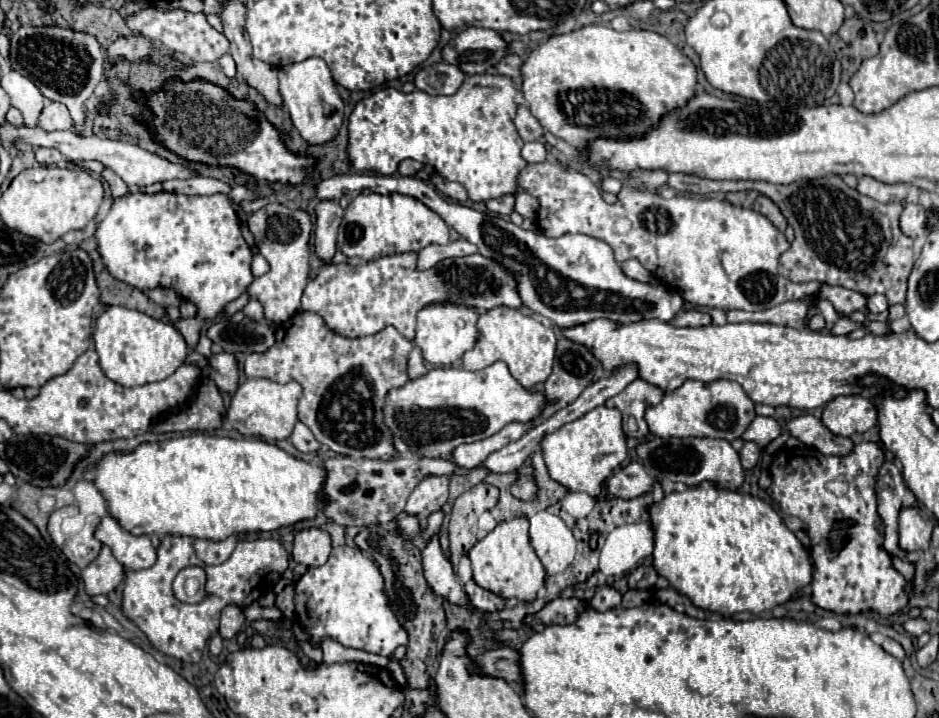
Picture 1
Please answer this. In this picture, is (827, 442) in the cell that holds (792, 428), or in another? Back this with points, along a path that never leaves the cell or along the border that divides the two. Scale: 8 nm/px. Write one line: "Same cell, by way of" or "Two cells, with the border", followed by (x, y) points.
Same cell, by way of (806, 422)

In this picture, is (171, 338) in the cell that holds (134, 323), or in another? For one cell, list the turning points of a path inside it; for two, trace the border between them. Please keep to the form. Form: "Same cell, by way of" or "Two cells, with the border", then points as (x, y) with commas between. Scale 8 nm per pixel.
Same cell, by way of (131, 335), (158, 356)

